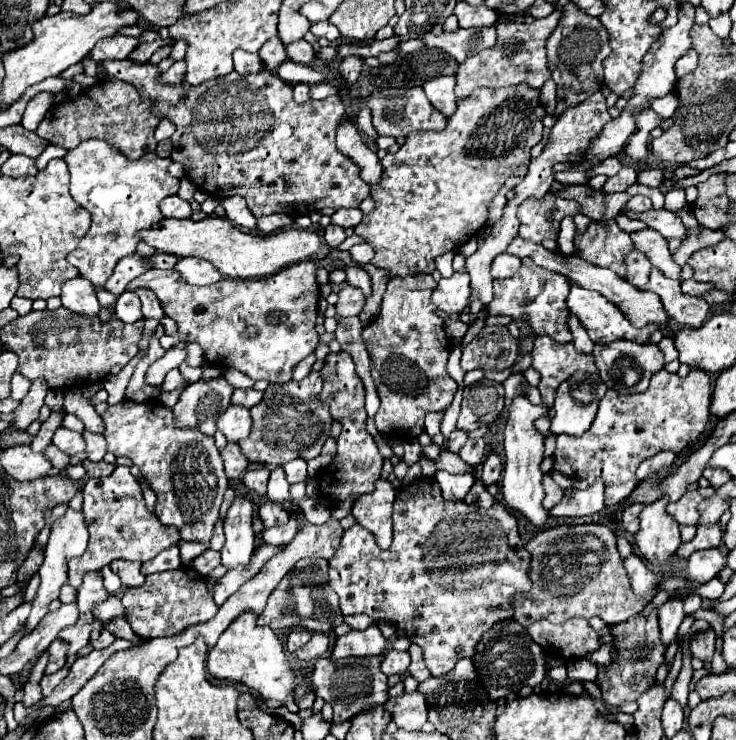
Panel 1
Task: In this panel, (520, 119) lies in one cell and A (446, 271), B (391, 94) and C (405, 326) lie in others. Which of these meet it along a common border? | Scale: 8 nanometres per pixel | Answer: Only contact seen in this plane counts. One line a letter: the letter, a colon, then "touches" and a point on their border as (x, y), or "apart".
A: touches (442, 254)
B: touches (429, 130)
C: touches (411, 274)

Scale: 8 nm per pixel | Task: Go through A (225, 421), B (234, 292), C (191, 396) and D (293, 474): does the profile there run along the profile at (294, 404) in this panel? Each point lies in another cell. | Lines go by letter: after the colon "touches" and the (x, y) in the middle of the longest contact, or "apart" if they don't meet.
A: touches (251, 427)
B: touches (280, 383)
C: apart
D: touches (293, 459)

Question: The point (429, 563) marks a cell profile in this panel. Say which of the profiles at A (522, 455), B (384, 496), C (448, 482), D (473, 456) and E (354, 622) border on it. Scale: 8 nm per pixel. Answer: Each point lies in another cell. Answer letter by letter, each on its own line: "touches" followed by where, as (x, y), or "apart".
A: touches (507, 506)
B: touches (393, 527)
C: touches (442, 495)
D: apart
E: touches (364, 614)

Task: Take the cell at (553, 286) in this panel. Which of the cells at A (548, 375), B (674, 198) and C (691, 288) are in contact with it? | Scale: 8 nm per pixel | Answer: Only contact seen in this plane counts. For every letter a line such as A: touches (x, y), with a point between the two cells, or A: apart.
A: touches (553, 339)
B: apart
C: apart

